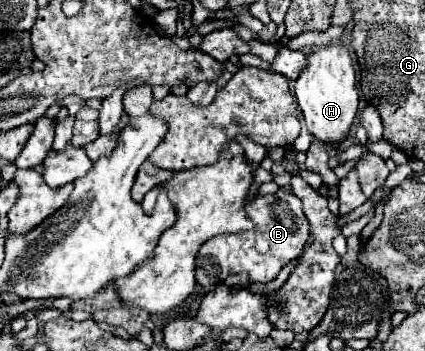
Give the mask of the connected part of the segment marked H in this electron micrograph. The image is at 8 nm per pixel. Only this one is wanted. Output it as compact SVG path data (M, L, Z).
M328 44L314 50L308 56L308 68L294 82L294 92L298 106L304 114L308 132L324 142L326 146L338 148L350 132L350 126L358 112L358 90L356 90L356 72L352 58L342 44Z

